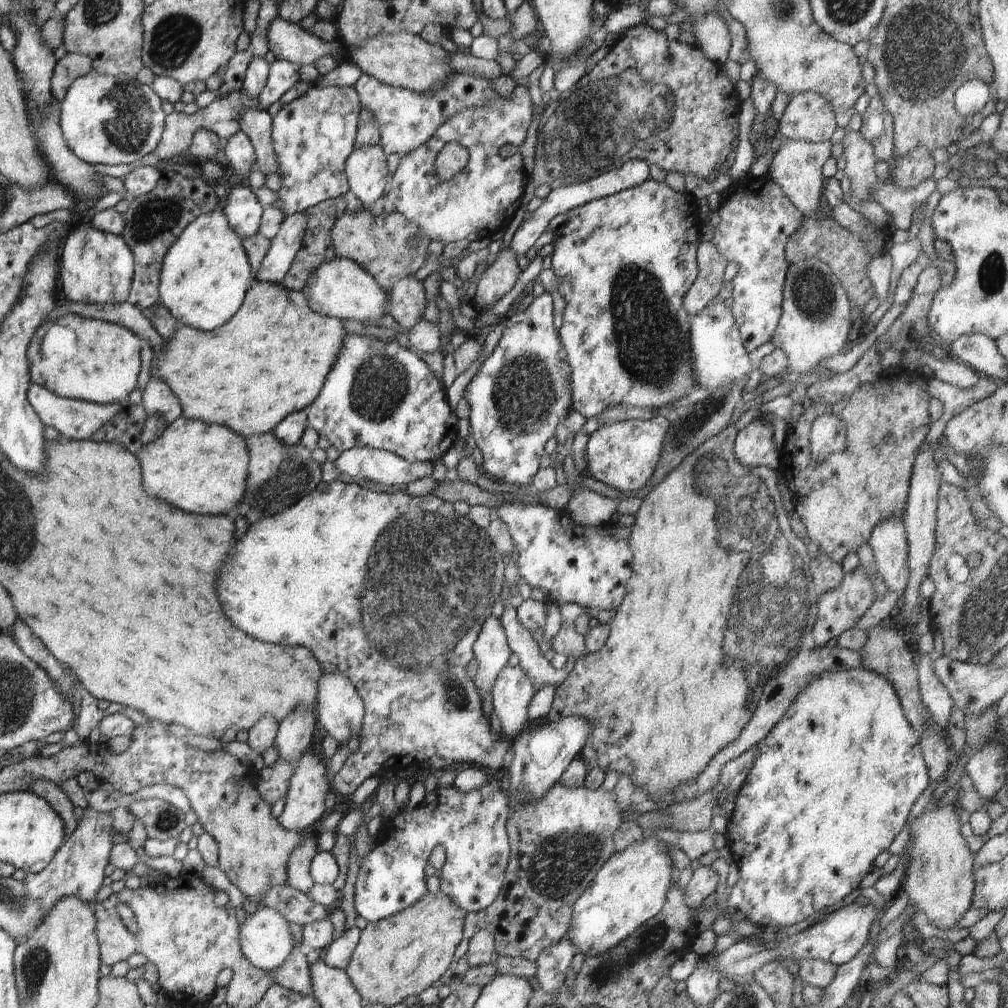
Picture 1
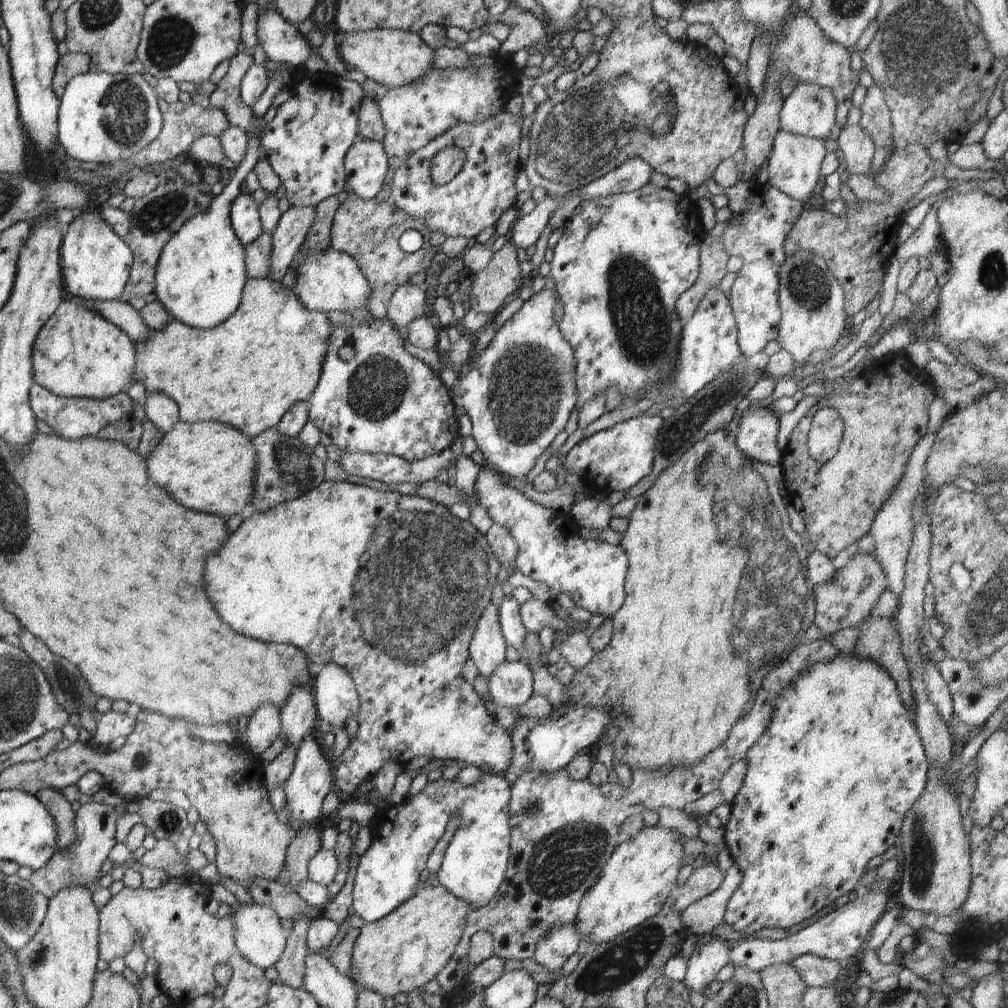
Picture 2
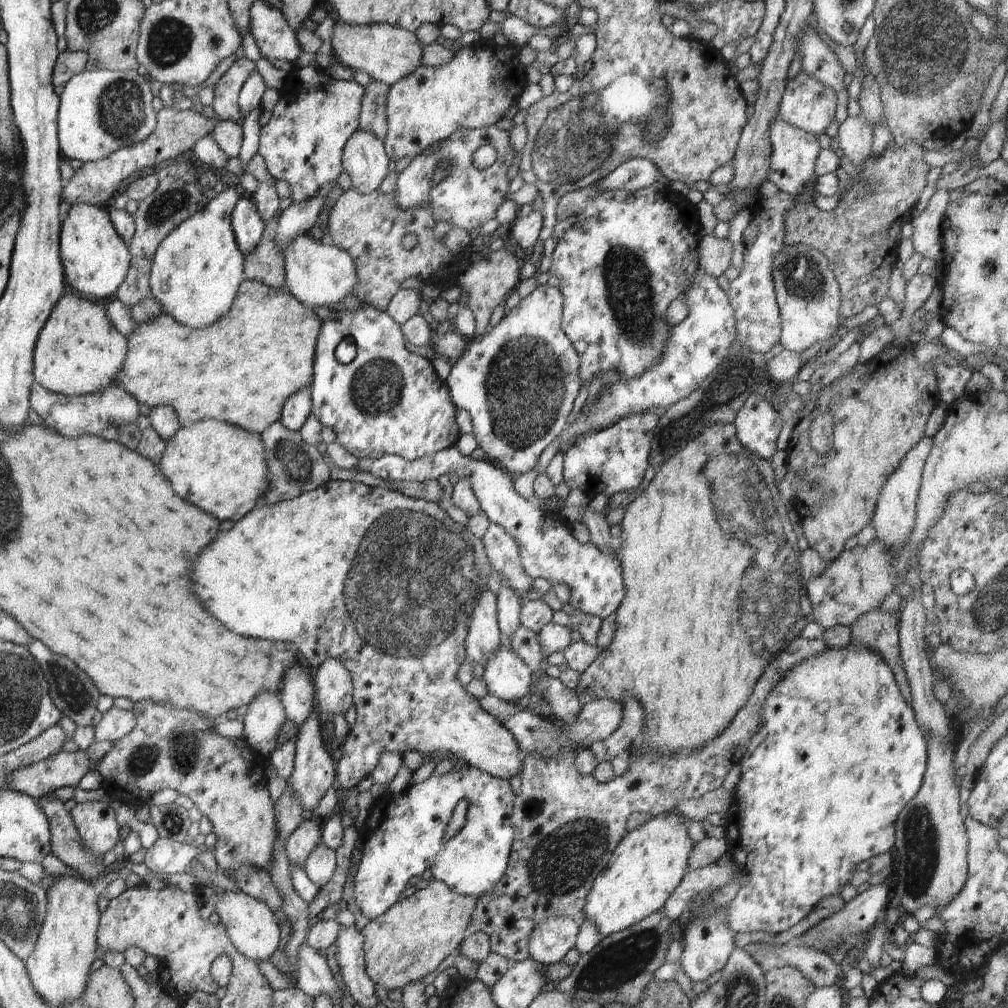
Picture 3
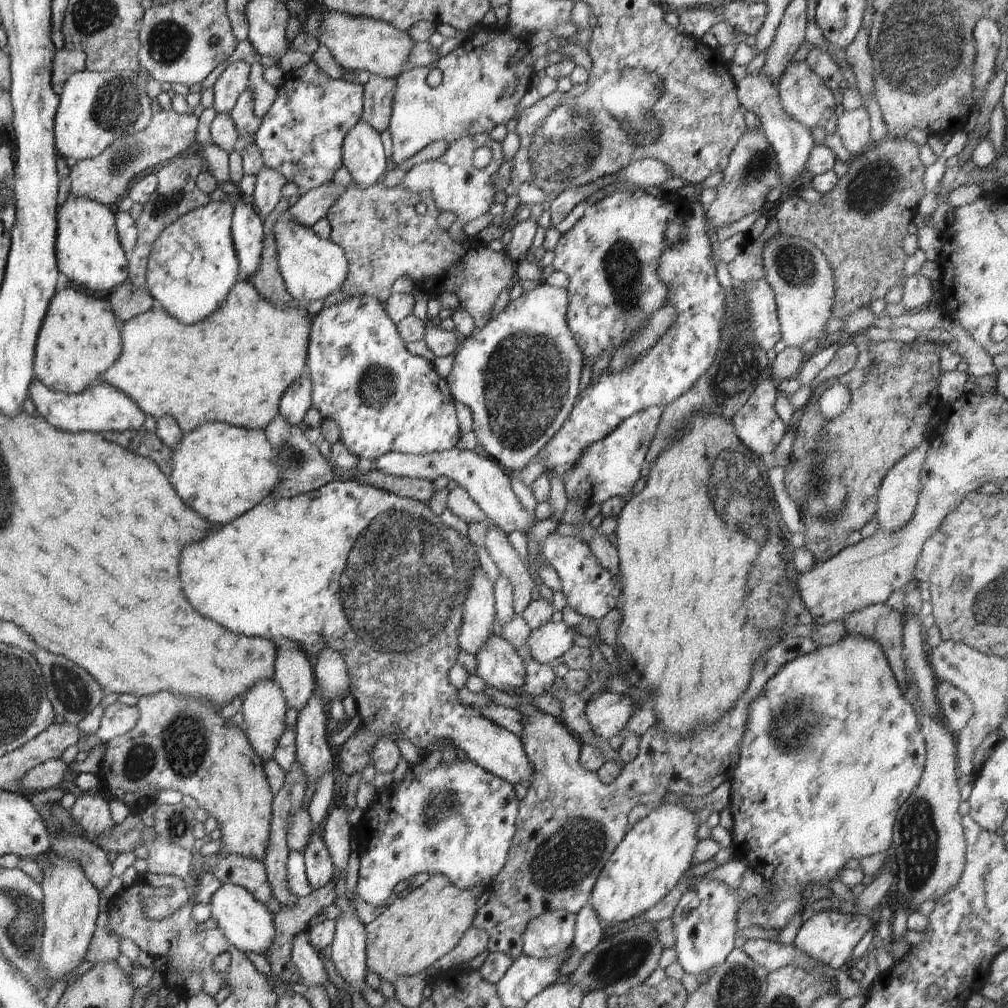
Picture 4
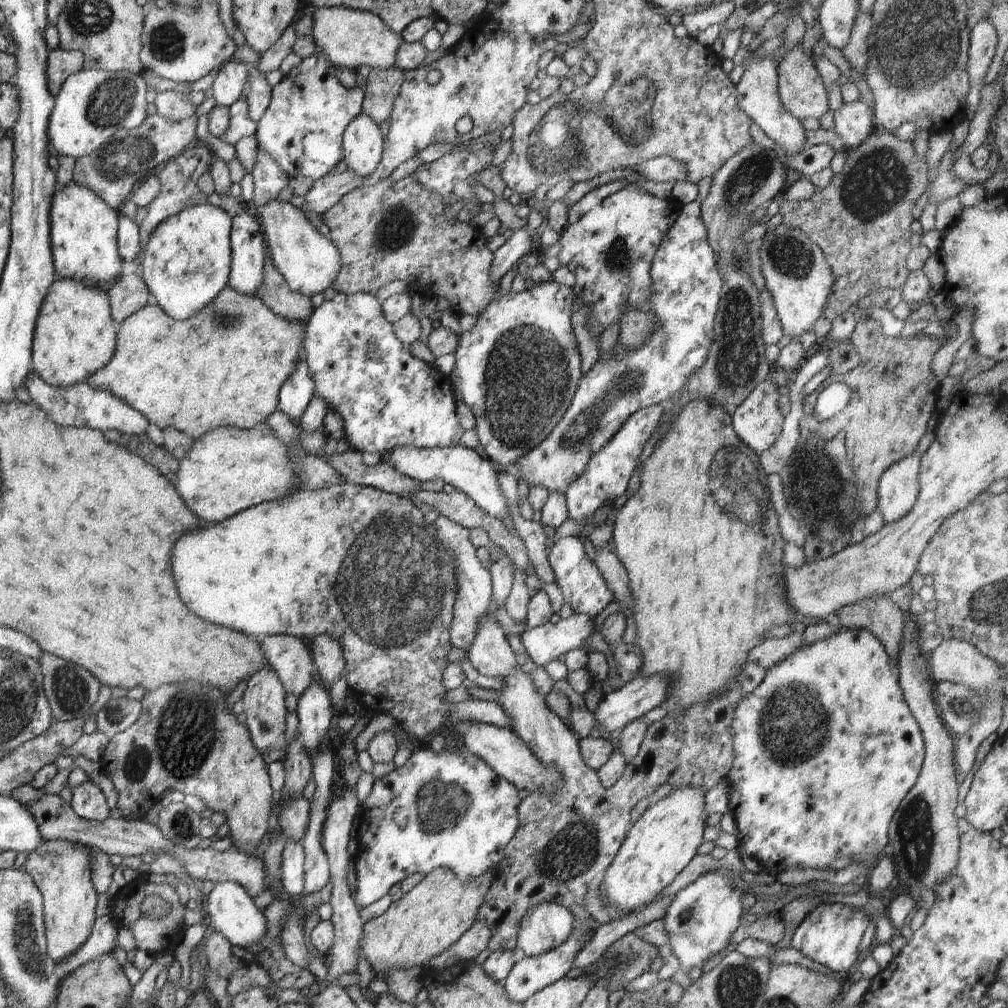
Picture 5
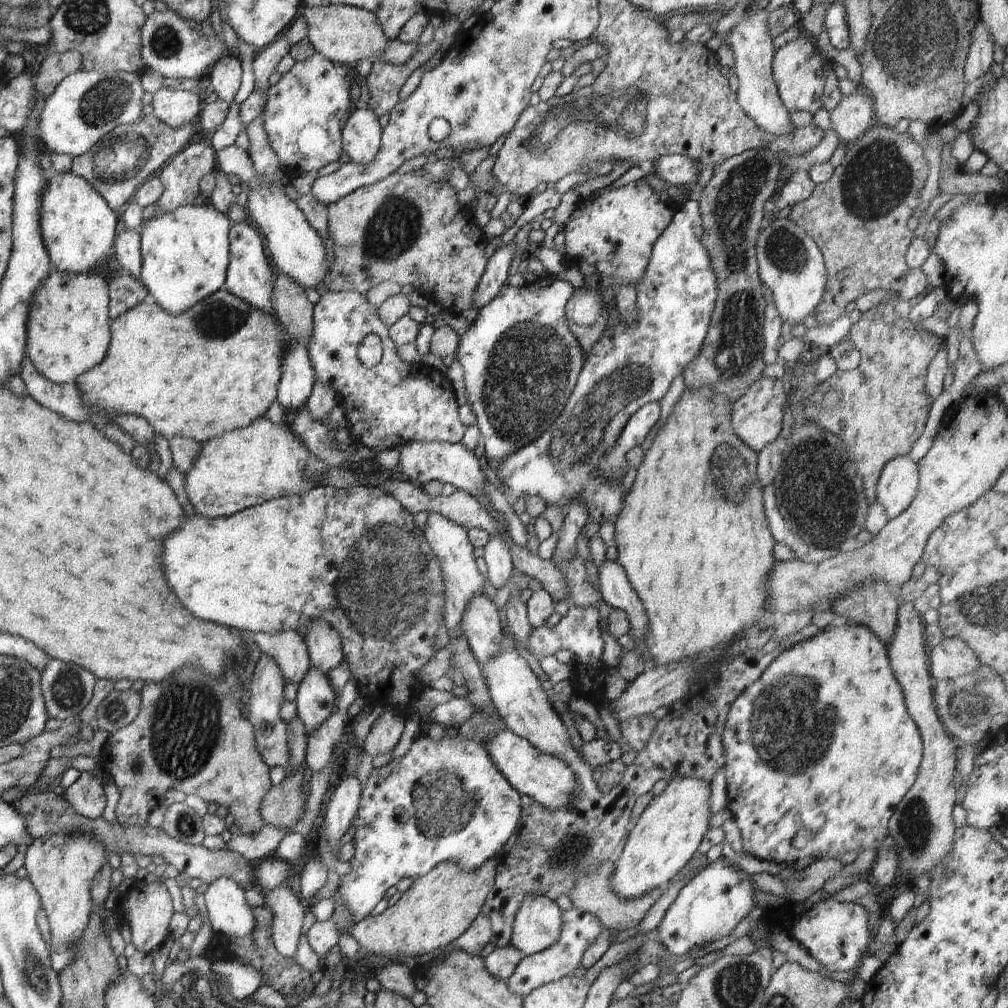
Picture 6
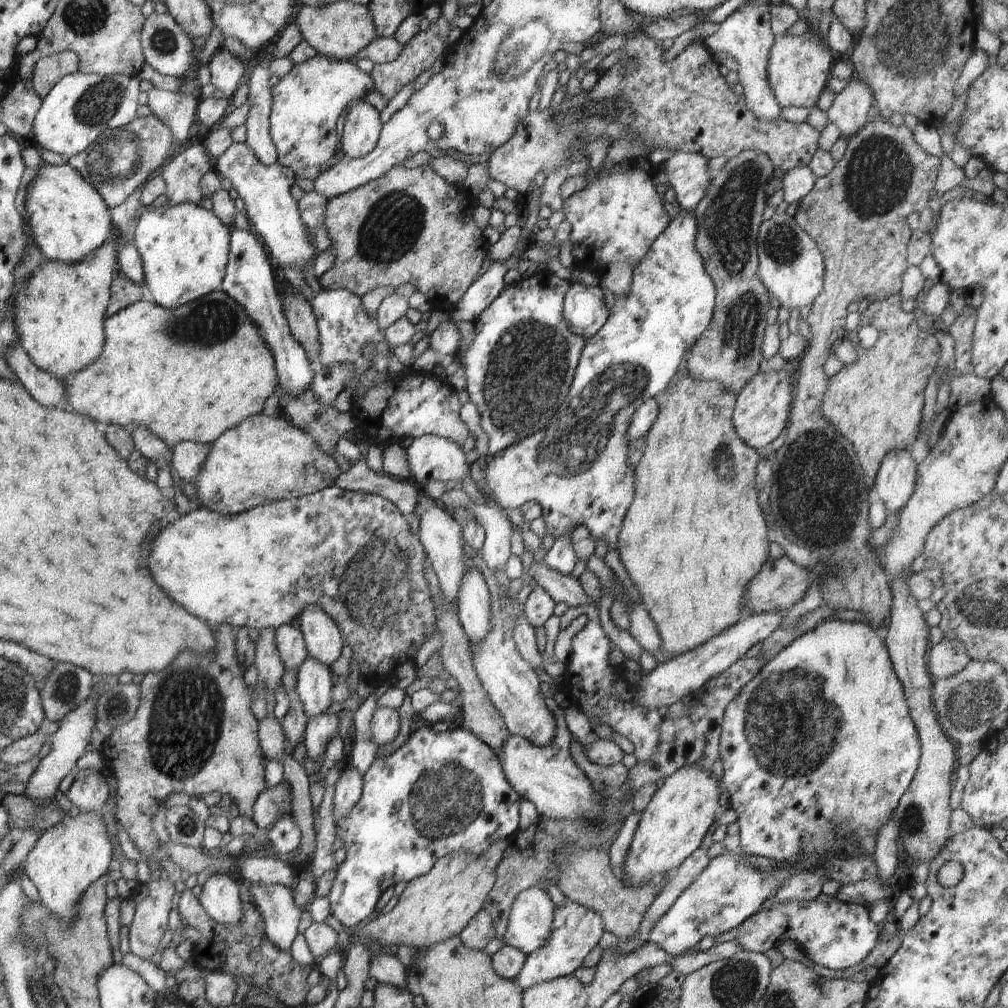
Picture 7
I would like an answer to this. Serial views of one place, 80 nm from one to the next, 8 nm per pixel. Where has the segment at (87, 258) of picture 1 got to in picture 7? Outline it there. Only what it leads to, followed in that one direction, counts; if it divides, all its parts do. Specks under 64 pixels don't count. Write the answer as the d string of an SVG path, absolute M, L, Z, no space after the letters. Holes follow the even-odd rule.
M44 163L28 182L24 194L27 230L31 240L51 261L77 263L93 255L109 237L114 224L109 206L94 187L68 163Z

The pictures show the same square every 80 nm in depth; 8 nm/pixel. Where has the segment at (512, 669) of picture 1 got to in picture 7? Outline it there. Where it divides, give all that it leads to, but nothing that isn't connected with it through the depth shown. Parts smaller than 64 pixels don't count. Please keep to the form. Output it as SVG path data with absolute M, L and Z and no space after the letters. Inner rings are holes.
M478 569L467 570L459 584L457 615L470 642L480 644L491 629L491 593Z

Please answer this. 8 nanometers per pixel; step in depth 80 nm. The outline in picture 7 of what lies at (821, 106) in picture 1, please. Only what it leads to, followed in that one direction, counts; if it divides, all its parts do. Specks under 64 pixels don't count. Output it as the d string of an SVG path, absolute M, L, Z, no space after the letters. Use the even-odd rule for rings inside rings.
M814 29L802 35L776 35L768 53L766 78L776 102L781 106L810 108L817 106L817 100L826 88L837 56Z

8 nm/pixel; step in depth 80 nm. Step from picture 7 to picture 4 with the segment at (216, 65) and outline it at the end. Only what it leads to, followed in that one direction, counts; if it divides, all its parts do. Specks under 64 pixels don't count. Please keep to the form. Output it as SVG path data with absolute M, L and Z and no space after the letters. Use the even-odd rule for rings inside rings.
M245 61L230 64L214 84L214 107L217 113L230 113L240 94L246 90L251 64Z

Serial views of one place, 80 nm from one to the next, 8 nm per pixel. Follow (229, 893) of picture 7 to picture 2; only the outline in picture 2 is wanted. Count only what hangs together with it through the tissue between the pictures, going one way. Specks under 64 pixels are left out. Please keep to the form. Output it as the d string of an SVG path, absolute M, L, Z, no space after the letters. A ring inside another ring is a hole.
M243 903L229 916L234 918L234 941L242 957L264 971L275 966L286 950L288 935L288 929L282 926L278 914L268 906Z

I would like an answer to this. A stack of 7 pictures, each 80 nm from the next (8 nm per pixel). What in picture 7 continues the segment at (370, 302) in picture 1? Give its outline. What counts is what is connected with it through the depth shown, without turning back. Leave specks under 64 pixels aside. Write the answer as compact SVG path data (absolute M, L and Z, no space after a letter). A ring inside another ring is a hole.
M232 143L214 162L214 170L216 170L222 178L228 178L232 182L233 188L238 192L242 202L246 205L245 215L252 220L256 234L260 234L262 242L268 246L270 250L269 256L276 260L279 265L283 267L294 266L303 268L309 260L316 259L320 252L318 252L315 244L309 241L309 236L306 232L306 226L302 222L297 201L292 197L290 188L297 179L292 169L287 169L278 161L270 166L262 164L261 160L256 158L255 152L246 143Z

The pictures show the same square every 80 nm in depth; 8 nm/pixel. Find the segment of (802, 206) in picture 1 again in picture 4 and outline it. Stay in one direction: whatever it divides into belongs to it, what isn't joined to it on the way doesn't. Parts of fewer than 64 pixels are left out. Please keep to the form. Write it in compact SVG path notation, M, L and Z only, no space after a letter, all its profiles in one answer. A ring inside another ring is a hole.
M750 74L743 80L736 83L737 96L740 103L746 108L746 111L753 112L762 124L762 130L766 134L768 143L772 146L774 153L776 154L776 164L778 164L778 174L782 178L782 189L784 189L786 195L792 193L797 187L796 179L806 171L806 164L808 164L808 158L810 158L810 152L814 150L814 140L812 138L811 130L805 128L792 120L782 104L780 104L780 98L778 98L778 90L775 84L772 84L770 78L766 78L764 74Z

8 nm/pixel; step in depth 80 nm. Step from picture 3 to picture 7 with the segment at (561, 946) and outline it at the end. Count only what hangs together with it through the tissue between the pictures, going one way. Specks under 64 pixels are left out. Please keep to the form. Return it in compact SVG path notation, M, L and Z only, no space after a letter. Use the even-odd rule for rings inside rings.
M530 887L517 894L509 912L503 944L517 948L525 955L542 948L551 935L551 928L554 922L554 907L555 905L552 903L548 893L541 888Z

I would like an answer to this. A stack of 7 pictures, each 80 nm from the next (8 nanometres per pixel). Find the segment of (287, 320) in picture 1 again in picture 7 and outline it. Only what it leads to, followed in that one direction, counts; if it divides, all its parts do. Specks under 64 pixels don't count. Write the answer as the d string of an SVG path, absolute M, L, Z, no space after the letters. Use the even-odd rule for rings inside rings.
M212 291L206 296L201 296L188 304L173 309L167 309L156 302L140 300L107 318L104 321L104 330L105 341L100 356L91 365L77 370L76 373L66 375L64 379L58 379L65 386L65 399L72 410L81 415L91 416L95 421L127 429L146 427L154 436L161 438L171 448L184 441L211 444L220 438L226 430L238 426L245 418L262 413L265 400L276 393L277 372L270 349L258 334L253 323L250 322L244 308L224 291Z

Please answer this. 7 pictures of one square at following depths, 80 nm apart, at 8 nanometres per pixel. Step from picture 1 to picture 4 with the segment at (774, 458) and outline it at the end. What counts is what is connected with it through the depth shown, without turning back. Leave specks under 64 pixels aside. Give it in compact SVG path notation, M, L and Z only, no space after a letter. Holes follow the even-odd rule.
M772 378L758 382L748 402L733 418L738 439L760 457L774 452L787 432L788 425L775 410L775 401L780 395Z

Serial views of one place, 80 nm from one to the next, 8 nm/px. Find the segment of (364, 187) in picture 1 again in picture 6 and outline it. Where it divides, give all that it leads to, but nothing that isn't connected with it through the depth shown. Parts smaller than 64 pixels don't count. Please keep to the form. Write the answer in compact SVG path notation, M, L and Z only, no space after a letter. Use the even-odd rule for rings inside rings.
M357 108L341 132L343 152L358 166L370 166L379 151L383 130L378 120L372 109Z

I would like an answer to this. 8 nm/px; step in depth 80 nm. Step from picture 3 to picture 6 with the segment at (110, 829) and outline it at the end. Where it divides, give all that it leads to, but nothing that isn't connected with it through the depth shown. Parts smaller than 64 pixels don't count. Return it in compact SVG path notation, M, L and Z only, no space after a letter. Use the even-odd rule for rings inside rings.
M85 771L64 792L63 797L70 802L71 808L79 815L85 816L88 819L99 819L102 816L106 807L106 795L104 795L102 777L103 775Z

